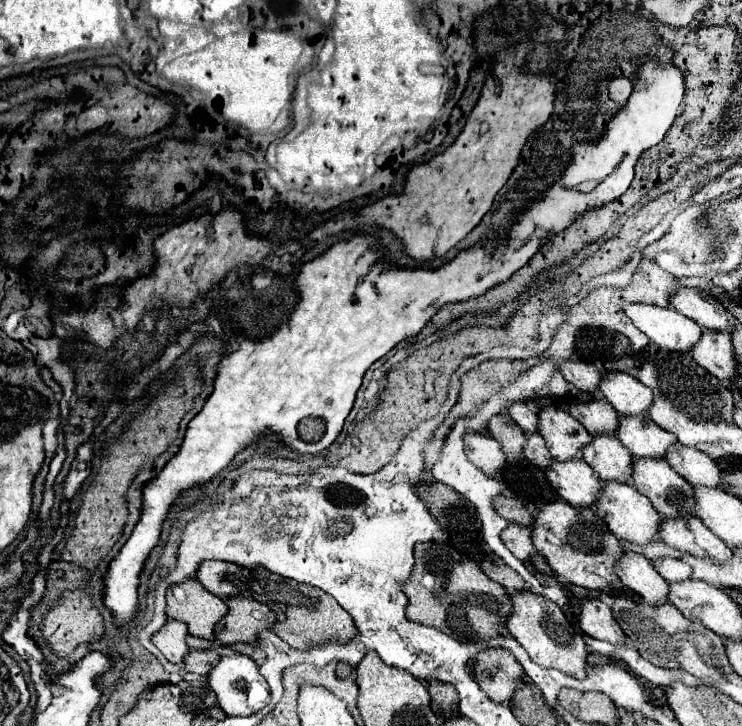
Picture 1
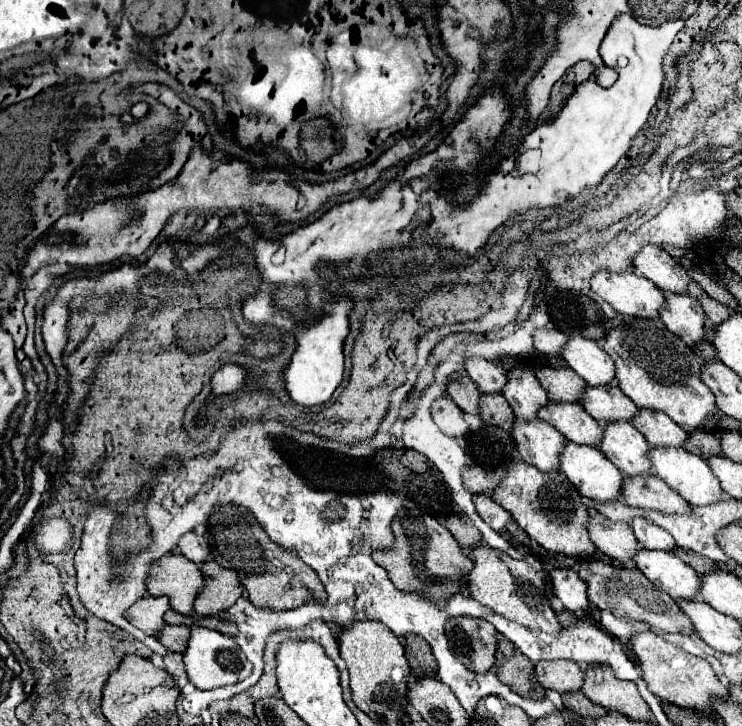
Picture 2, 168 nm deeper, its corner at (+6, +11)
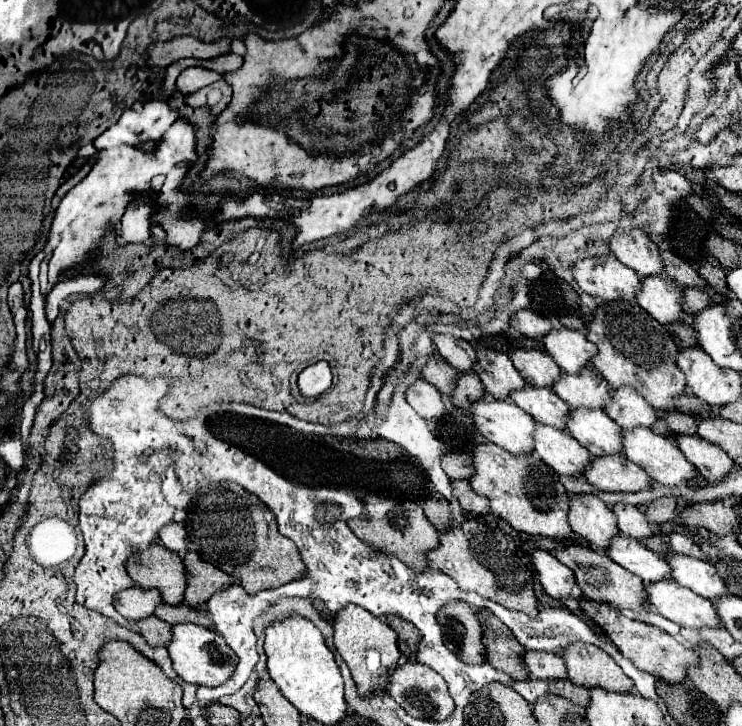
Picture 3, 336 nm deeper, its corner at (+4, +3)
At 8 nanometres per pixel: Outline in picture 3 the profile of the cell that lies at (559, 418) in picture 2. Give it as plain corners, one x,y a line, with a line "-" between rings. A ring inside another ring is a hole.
527,383
523,389
513,391
509,399
525,413
529,413
535,421
551,425
555,429
565,429
569,405
561,401
553,389
535,387

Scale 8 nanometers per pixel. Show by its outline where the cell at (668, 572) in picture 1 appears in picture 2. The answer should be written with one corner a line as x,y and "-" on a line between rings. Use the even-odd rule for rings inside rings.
641,517
633,519
631,529
633,529
635,537
639,539
639,543
649,551
667,551
669,553
669,551
675,551
675,547
677,547
673,537
665,529
649,523
647,519
641,519

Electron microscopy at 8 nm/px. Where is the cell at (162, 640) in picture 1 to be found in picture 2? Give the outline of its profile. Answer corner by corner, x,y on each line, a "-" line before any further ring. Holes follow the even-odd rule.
143,597
137,601
137,605
133,605
133,609
127,611
127,619
141,629
143,633
159,639
161,637
161,629
165,627
163,615
169,609
169,601
167,597

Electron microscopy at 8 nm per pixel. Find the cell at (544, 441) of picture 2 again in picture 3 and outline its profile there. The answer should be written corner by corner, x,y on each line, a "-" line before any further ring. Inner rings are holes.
487,397
477,399
471,403
471,417
475,429
487,441
515,455
533,451
535,419
523,413
523,409
519,409
513,401

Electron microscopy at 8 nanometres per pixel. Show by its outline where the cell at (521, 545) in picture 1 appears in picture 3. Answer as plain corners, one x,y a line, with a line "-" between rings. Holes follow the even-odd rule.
459,479
459,481
451,481
453,485
453,495
457,497
457,501
461,503
461,507
473,515
483,515
489,511
489,505
487,505
487,499
483,495
477,495
469,481
465,479

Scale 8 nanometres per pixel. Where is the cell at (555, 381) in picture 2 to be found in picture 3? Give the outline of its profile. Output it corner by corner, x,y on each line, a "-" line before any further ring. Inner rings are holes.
509,349
511,361
529,385
551,387
559,379
559,367
553,357
541,349

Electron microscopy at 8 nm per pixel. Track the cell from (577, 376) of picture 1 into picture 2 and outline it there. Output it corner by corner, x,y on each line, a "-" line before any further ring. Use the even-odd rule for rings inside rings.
539,329
535,333
535,349
539,355
559,357
563,347
565,347
565,333
553,329

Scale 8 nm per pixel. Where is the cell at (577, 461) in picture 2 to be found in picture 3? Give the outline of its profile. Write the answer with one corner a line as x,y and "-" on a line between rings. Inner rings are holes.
535,423
535,451
559,475
577,475
577,477
583,477
581,471
587,465
587,461
591,459
591,455
587,453
587,449
583,449
583,445
579,445
579,441
575,441
567,431
553,429
553,427
543,425
543,423

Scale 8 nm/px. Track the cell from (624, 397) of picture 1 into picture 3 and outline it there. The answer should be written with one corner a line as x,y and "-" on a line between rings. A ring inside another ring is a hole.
553,329
543,337
543,347
565,373
579,373
597,353
595,345
575,329

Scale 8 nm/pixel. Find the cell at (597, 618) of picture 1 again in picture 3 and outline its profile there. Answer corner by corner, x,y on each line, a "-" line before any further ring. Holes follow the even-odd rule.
535,549
531,553
531,563
533,563
533,569
537,571
547,595
551,595
555,599
571,597
575,577
569,567
559,563
549,551
543,551
543,549

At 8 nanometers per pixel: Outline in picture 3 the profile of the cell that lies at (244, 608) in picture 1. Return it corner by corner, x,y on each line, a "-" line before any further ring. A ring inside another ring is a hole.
187,551
183,555
183,565
187,571
187,589
185,589
185,603
191,607
197,607
199,603
205,603
207,597
211,597
217,589
229,587
233,583
233,577
223,573
221,569
213,567
211,563
199,559
197,553

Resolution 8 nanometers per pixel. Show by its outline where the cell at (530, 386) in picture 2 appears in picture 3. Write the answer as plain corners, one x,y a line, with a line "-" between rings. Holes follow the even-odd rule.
475,347
477,357
473,363
475,373
479,375
485,391
495,399
507,399
511,391
525,385
523,377
513,369
513,363
507,353
493,351
487,347

